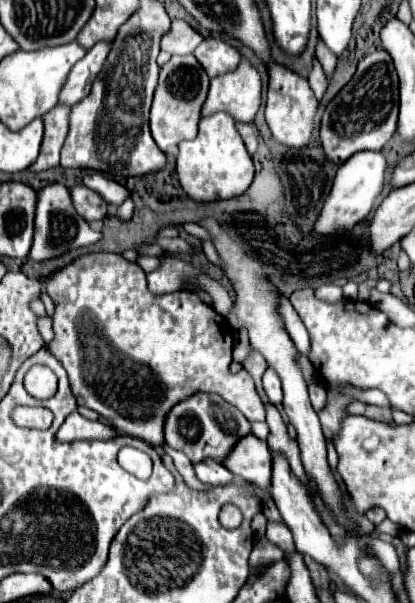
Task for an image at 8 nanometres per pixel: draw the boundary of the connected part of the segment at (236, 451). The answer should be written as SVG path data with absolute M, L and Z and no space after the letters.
M249 434L233 446L229 458L223 462L235 476L267 488L271 484L271 452L265 440Z

